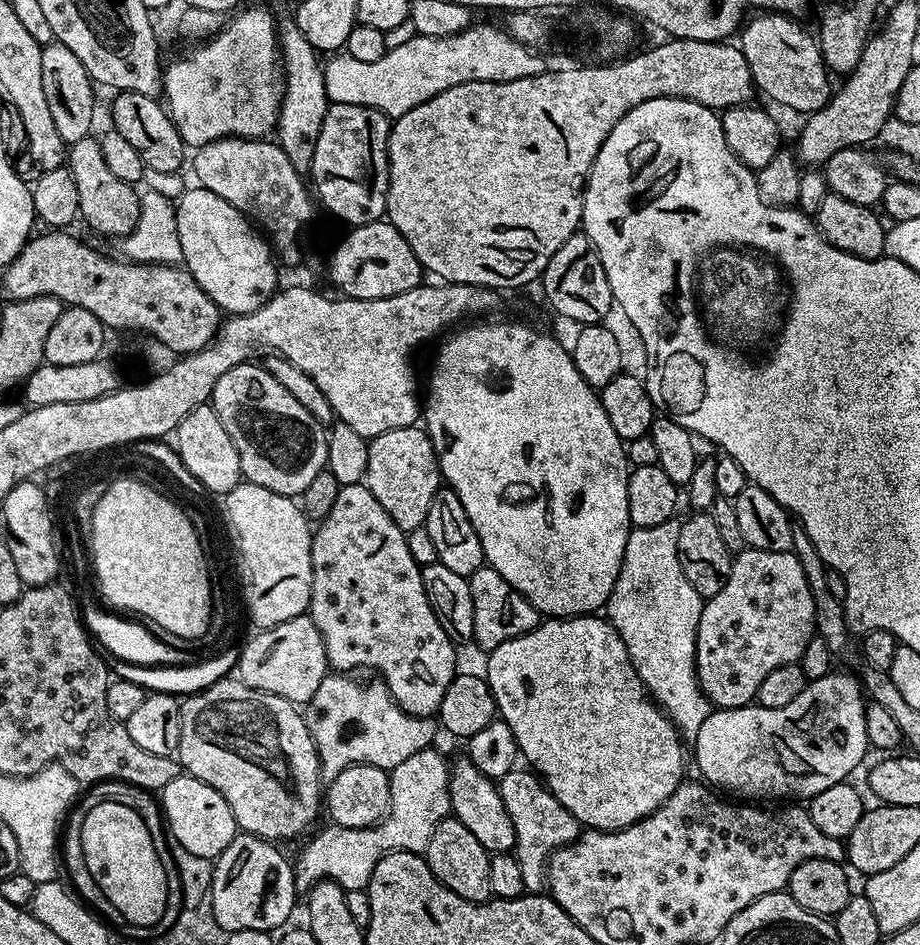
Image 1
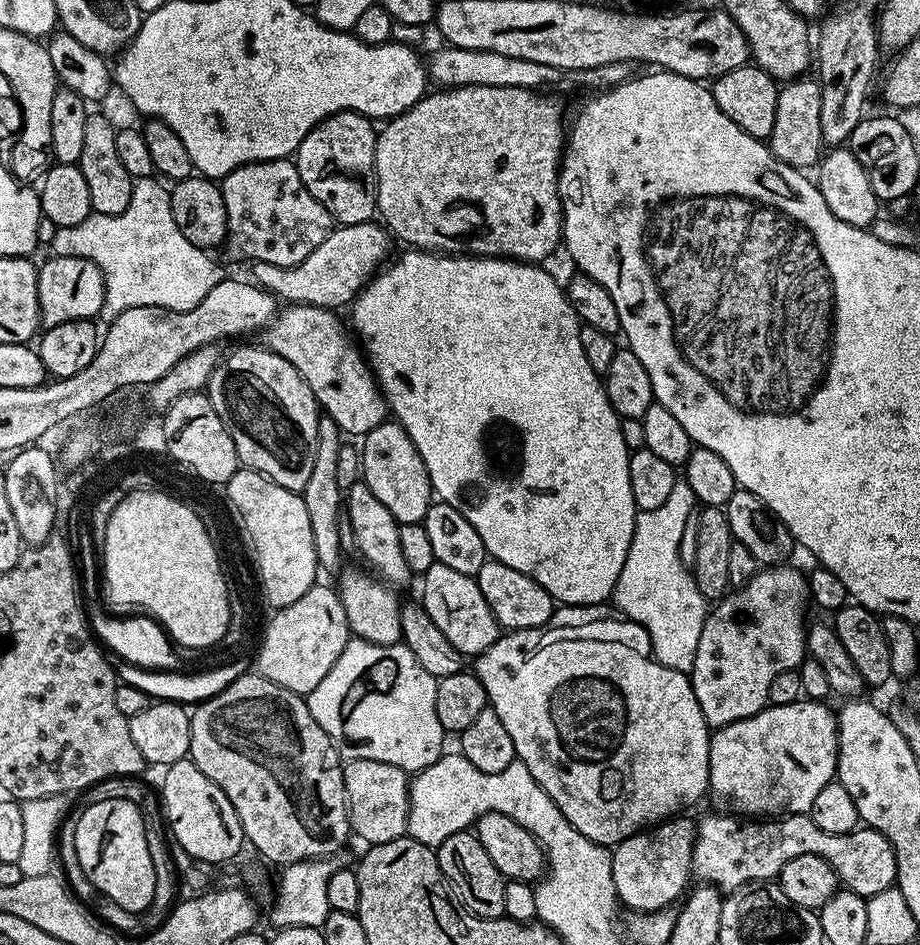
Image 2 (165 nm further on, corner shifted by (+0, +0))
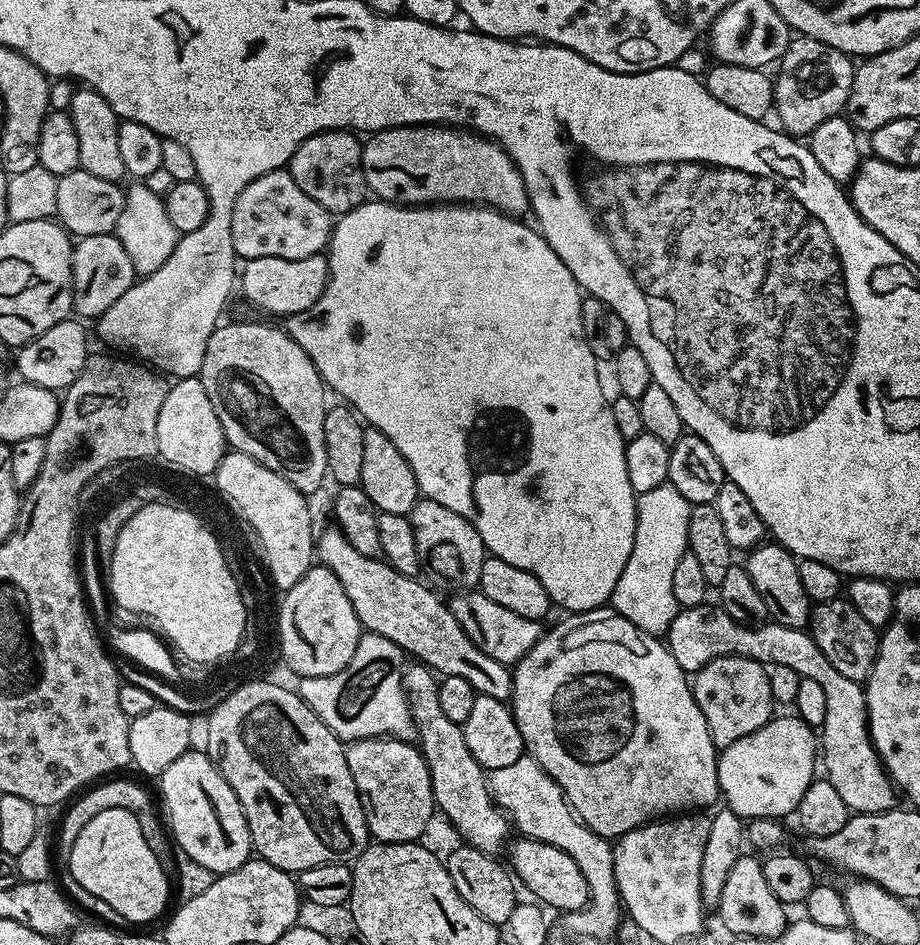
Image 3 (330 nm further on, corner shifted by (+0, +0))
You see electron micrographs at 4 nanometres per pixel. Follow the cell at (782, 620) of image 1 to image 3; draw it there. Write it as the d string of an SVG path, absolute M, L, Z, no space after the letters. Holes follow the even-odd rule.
M723 656L698 670L690 680L692 693L706 718L710 738L717 750L723 750L740 738L754 734L773 719L774 701L770 694L768 668L757 660L741 656Z

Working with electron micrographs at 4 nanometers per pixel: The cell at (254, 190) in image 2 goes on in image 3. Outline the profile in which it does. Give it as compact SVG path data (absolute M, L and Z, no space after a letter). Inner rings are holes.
M288 170L267 172L254 178L254 182L238 194L238 202L234 202L234 250L244 262L254 258L310 258L321 255L332 239L333 227L333 213L314 202L314 198L310 198L310 194L294 182Z

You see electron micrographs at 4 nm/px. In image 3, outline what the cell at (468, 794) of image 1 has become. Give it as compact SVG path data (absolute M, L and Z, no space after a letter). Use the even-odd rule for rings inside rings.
M520 836L511 841L506 852L507 856L513 877L522 885L523 891L525 888L532 895L529 897L533 901L549 909L560 908L561 913L577 912L588 904L586 878L582 878L582 870L578 870L578 862L574 862L574 858L566 854L566 850L558 846L550 846L546 842L532 840L529 836Z

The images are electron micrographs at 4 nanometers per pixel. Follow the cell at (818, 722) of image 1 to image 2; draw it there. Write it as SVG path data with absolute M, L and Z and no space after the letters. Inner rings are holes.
M807 698L801 699L786 706L771 705L765 707L756 715L750 718L740 719L738 722L730 723L724 728L717 729L709 739L708 746L708 778L709 797L716 804L717 811L739 816L749 816L752 818L764 818L767 816L781 816L785 814L805 815L811 811L815 798L824 786L833 781L837 764L837 726L835 713L829 710L829 705L821 701L811 701Z

